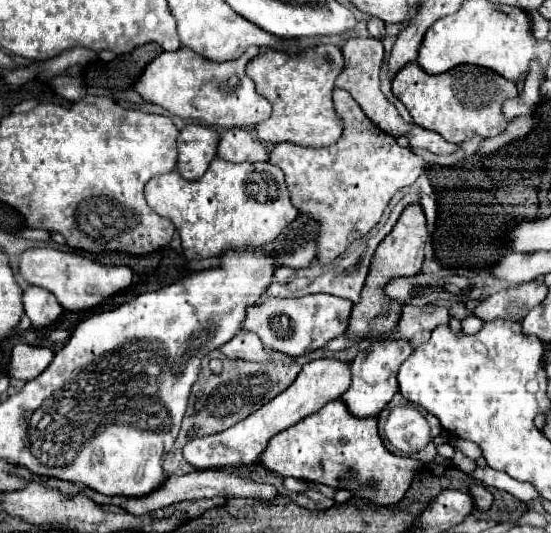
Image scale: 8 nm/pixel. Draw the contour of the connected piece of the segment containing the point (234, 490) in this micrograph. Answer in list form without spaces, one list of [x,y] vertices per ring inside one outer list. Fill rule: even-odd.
[[[195,470],[191,474],[185,476],[167,476],[167,482],[163,482],[163,486],[149,494],[149,498],[105,498],[103,494],[97,494],[85,486],[77,486],[77,484],[69,484],[69,482],[61,482],[61,480],[49,480],[49,486],[57,486],[61,488],[65,494],[77,494],[77,492],[85,492],[89,498],[93,498],[99,504],[117,504],[123,506],[129,514],[149,514],[151,510],[175,504],[175,502],[183,502],[183,500],[201,500],[201,498],[215,498],[215,496],[225,496],[225,498],[259,498],[259,500],[273,500],[279,496],[279,490],[271,484],[259,484],[259,482],[249,482],[239,478],[233,472],[221,472],[221,470]]]

